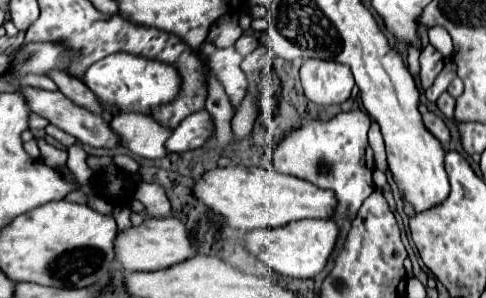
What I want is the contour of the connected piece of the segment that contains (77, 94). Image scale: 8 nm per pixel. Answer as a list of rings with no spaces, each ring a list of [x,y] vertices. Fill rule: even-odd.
[[[55,72],[53,74],[53,82],[59,86],[59,90],[69,98],[69,100],[73,100],[75,104],[81,104],[83,108],[89,108],[89,110],[93,110],[93,112],[103,112],[101,110],[101,106],[99,106],[99,102],[97,102],[97,98],[93,96],[93,92],[83,84],[83,82],[79,82],[77,78],[73,78],[73,76],[63,76],[61,72]]]

